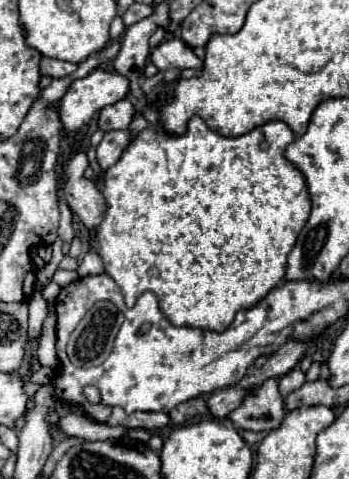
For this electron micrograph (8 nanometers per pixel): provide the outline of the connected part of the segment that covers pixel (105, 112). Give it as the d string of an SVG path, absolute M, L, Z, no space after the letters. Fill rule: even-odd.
M121 100L121 102L105 106L101 110L97 126L103 132L121 130L121 128L129 128L131 120L133 120L133 104L129 100Z

